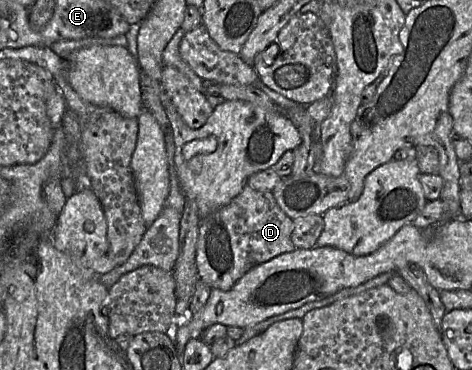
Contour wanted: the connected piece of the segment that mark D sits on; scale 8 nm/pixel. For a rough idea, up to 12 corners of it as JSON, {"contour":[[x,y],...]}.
{"contour":[[246,184],[201,221],[199,280],[230,290],[296,250],[272,191]]}

